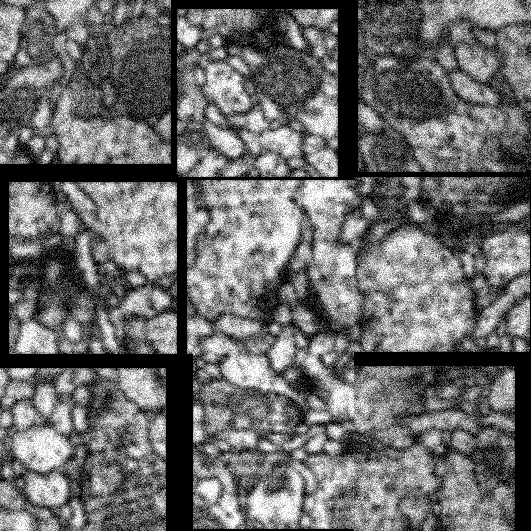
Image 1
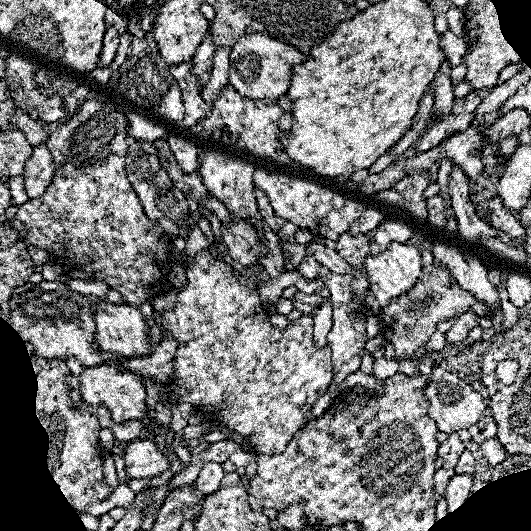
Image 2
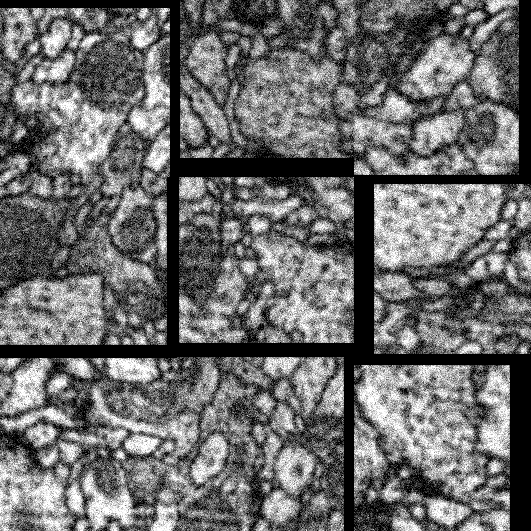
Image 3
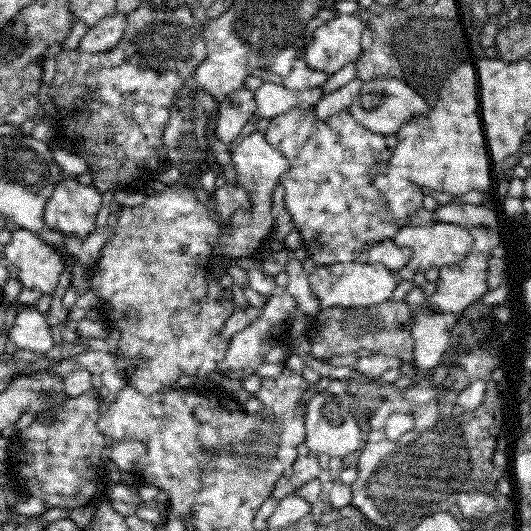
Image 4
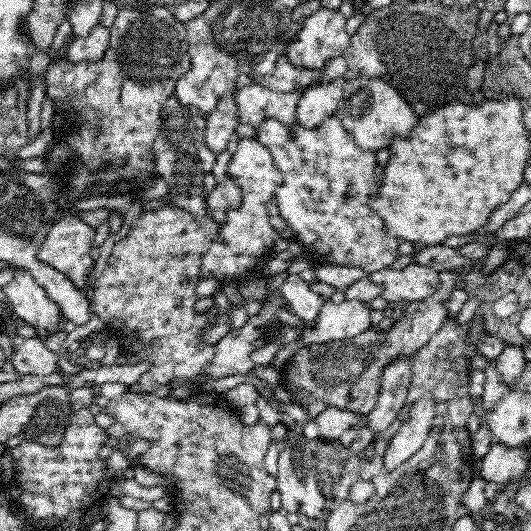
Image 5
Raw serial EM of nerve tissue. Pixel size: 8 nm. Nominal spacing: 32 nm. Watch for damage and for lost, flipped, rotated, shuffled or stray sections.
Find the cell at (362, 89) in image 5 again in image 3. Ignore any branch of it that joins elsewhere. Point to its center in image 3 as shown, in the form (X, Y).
(495, 140)

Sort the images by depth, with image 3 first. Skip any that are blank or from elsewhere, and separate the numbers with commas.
3, 5, 1, 4, 2

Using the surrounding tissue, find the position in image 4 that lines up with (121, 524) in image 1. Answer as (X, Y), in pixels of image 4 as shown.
(451, 468)

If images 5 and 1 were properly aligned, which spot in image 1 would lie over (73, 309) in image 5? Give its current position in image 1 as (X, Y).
(490, 321)

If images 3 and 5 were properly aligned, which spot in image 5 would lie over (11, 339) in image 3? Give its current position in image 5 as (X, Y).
(433, 180)

